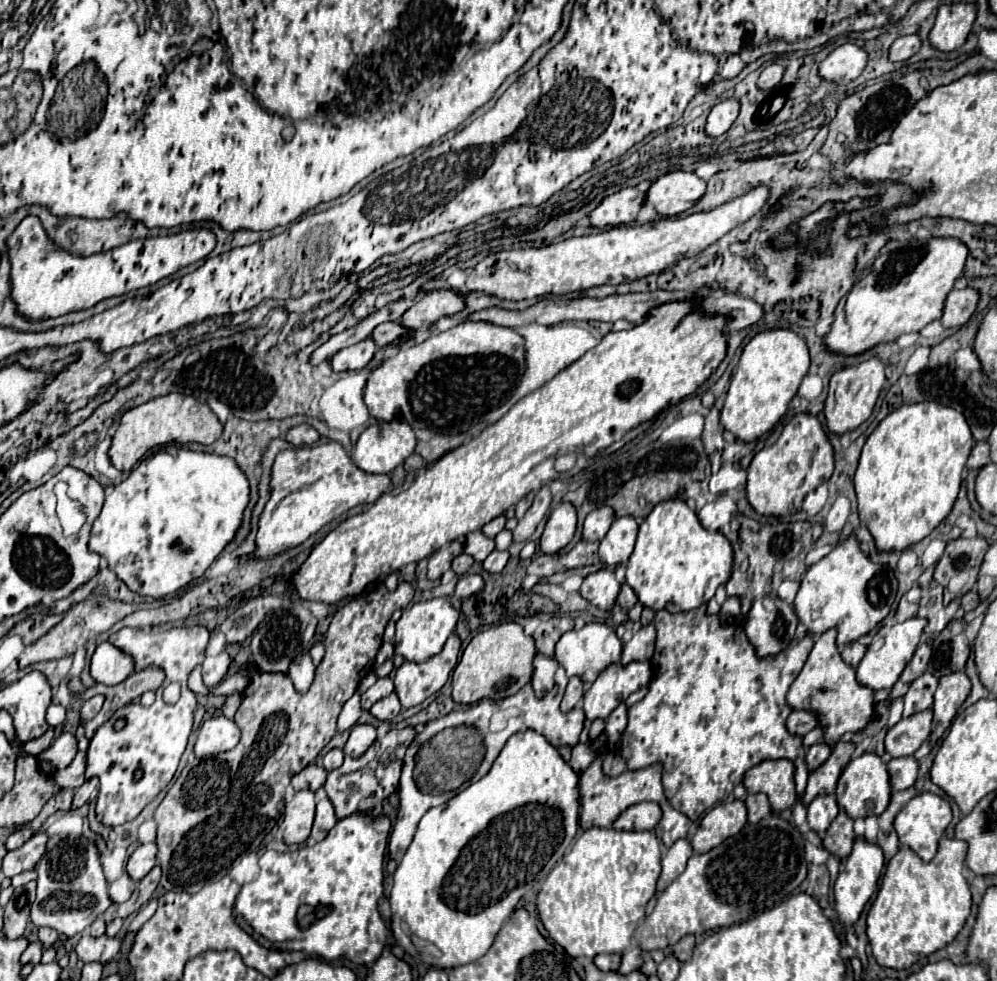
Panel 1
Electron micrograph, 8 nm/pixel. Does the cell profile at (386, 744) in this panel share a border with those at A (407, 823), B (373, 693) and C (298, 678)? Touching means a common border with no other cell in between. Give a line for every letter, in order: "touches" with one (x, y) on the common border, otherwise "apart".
A: touches (398, 782)
B: apart
C: apart

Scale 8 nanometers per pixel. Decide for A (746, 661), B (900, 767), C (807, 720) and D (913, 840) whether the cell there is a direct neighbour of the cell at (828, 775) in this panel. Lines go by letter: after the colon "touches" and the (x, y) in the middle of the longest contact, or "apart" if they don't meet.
A: touches (804, 791)
B: apart
C: apart
D: apart

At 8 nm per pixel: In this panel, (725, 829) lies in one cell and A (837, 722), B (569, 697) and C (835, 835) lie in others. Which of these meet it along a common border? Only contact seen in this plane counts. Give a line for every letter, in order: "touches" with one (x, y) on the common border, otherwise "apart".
A: apart
B: apart
C: apart

